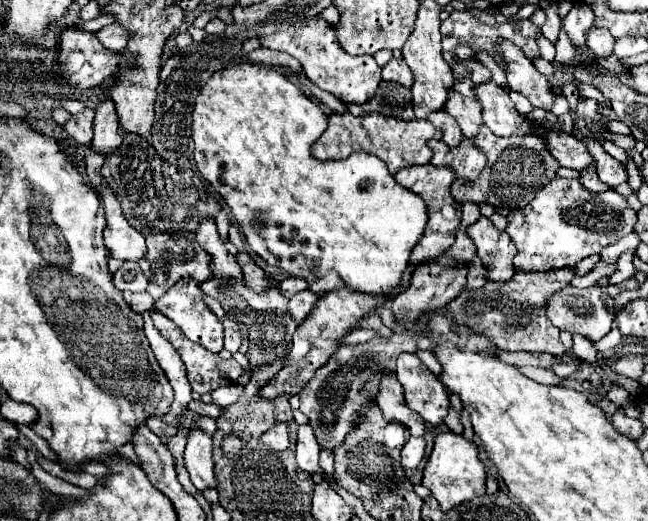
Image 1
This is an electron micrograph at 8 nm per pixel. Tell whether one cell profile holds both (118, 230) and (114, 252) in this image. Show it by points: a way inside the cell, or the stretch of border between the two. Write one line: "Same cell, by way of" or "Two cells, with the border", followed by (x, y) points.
Same cell, by way of (119, 243)

